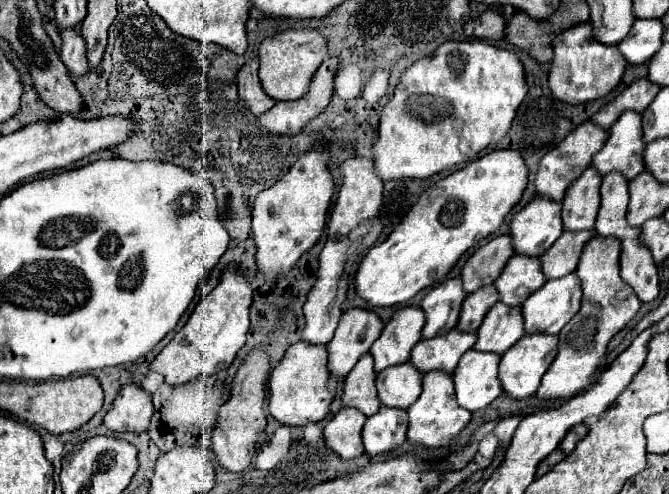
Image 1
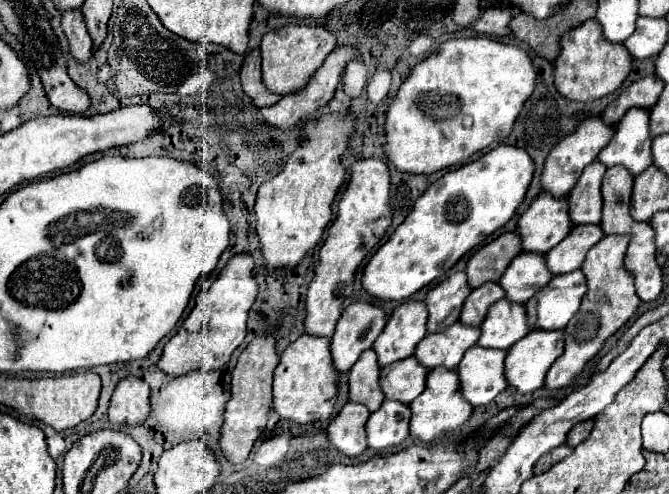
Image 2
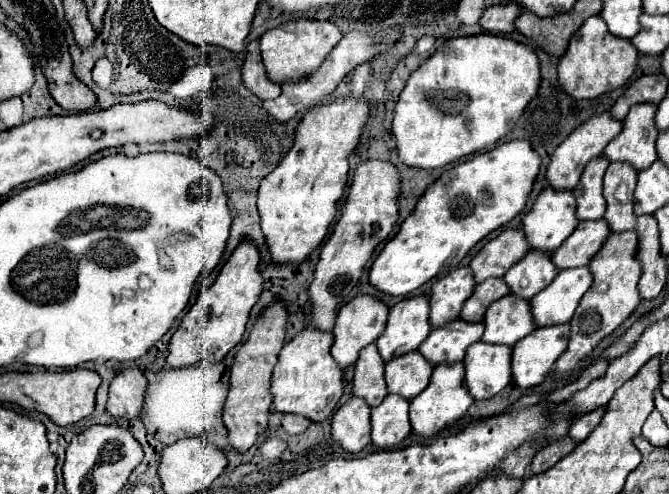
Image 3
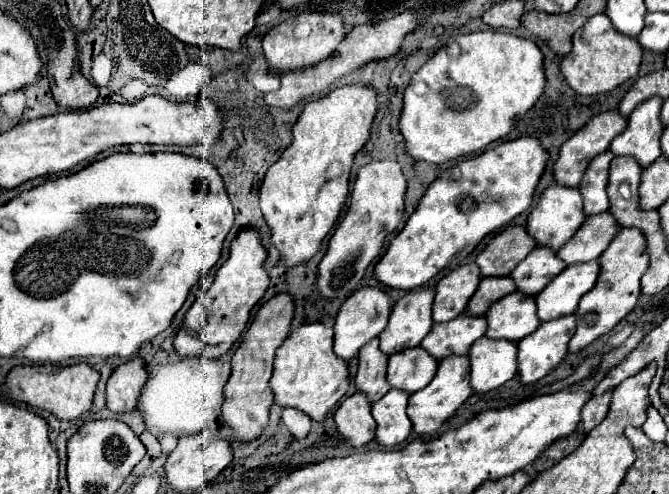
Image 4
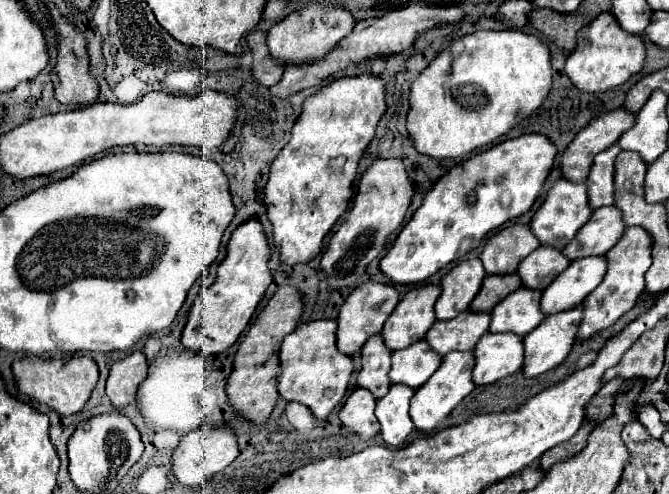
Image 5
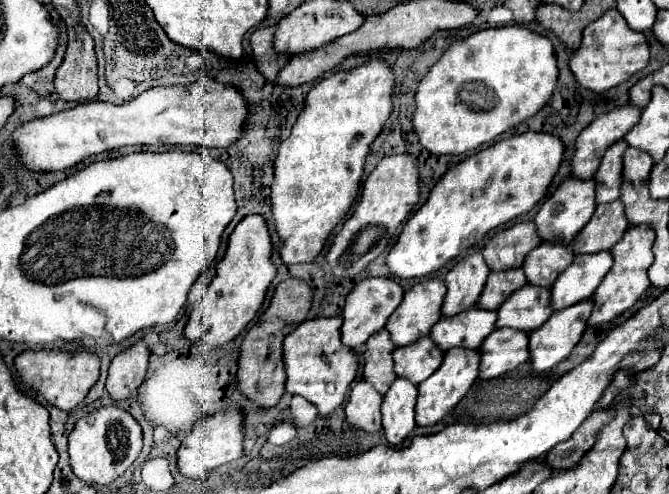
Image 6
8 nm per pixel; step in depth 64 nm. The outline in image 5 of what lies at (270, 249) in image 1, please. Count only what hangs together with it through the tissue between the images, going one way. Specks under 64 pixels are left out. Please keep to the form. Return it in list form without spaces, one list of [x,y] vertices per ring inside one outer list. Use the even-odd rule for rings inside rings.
[[[364,72],[354,78],[340,78],[332,84],[324,86],[320,92],[312,94],[304,100],[302,114],[298,116],[290,142],[282,148],[278,158],[270,166],[270,178],[264,188],[264,206],[268,220],[274,228],[274,244],[280,252],[280,260],[284,264],[310,262],[322,248],[324,236],[332,230],[338,218],[346,212],[352,198],[352,182],[356,178],[358,160],[364,154],[364,148],[374,138],[376,124],[386,110],[384,98],[384,82]]]

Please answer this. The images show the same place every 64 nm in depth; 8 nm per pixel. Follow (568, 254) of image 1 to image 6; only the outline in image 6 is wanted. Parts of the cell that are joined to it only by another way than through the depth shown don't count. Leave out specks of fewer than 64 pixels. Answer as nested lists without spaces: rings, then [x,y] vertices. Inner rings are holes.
[[[620,200],[598,204],[590,222],[580,230],[574,242],[568,246],[574,254],[594,254],[610,250],[626,232],[628,220]]]

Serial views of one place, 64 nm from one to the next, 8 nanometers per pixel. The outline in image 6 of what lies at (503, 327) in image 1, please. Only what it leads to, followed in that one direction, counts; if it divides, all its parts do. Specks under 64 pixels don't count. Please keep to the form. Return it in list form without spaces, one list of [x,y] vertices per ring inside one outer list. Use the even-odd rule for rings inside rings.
[[[526,284],[516,290],[498,310],[496,328],[514,328],[522,332],[532,332],[540,328],[552,314],[550,310],[550,290]]]

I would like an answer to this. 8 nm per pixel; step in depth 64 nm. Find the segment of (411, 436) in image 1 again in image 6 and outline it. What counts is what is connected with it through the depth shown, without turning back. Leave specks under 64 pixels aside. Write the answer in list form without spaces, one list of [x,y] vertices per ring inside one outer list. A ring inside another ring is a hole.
[[[452,348],[444,354],[442,366],[426,378],[418,386],[418,398],[416,398],[416,424],[418,426],[434,426],[438,424],[472,388],[476,376],[478,376],[478,364],[480,356],[478,350],[468,350],[468,348]]]

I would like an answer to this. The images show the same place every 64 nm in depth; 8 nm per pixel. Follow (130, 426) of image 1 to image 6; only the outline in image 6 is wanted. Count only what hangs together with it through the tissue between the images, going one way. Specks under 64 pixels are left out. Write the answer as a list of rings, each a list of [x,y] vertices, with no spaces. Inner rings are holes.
[[[138,342],[132,348],[120,352],[110,362],[106,392],[112,396],[114,402],[128,400],[134,394],[134,390],[142,384],[148,368],[148,356],[150,352],[146,344]]]

